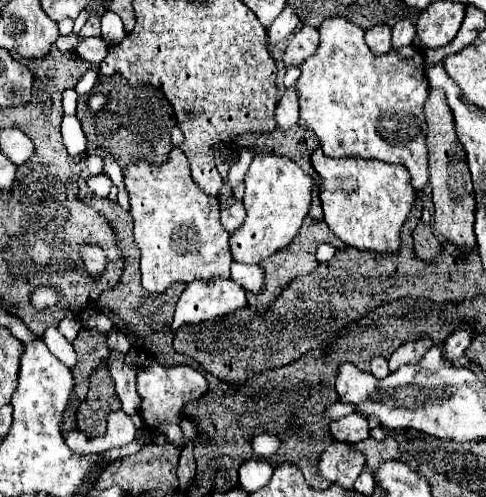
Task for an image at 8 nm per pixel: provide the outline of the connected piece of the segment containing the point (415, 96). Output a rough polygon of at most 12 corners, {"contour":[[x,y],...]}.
{"contour":[[343,17],[299,67],[329,157],[429,177],[423,51],[377,57]]}

